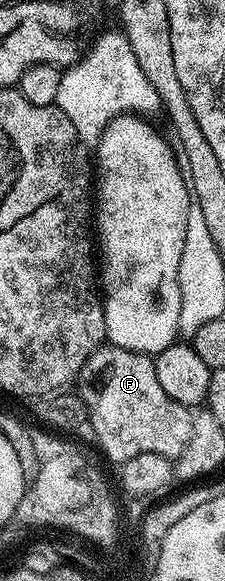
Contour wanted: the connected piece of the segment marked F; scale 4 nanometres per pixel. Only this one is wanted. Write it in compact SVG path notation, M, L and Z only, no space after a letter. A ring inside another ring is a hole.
M111 345L99 347L80 371L78 394L88 407L90 421L94 421L96 443L113 459L113 464L125 463L130 457L138 457L138 453L162 453L162 457L175 461L190 442L193 412L166 397L149 356Z

